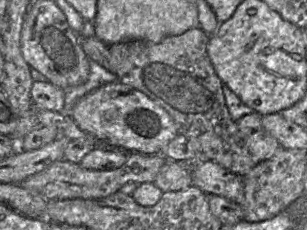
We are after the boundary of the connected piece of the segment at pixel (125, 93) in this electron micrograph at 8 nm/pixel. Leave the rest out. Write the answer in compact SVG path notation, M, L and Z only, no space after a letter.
M119 81L105 83L82 96L70 117L95 140L114 149L143 155L161 154L178 134L169 114L144 93Z

